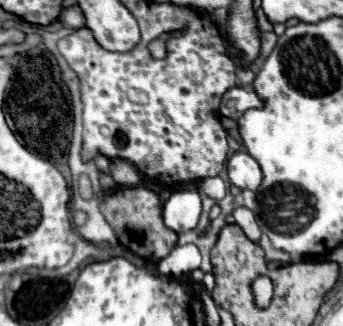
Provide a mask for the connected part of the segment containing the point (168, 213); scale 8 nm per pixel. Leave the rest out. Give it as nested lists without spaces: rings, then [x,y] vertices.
[[[186,189],[186,191],[174,191],[168,201],[164,203],[162,217],[164,225],[172,231],[186,233],[192,231],[198,223],[200,217],[200,195],[196,189]]]

